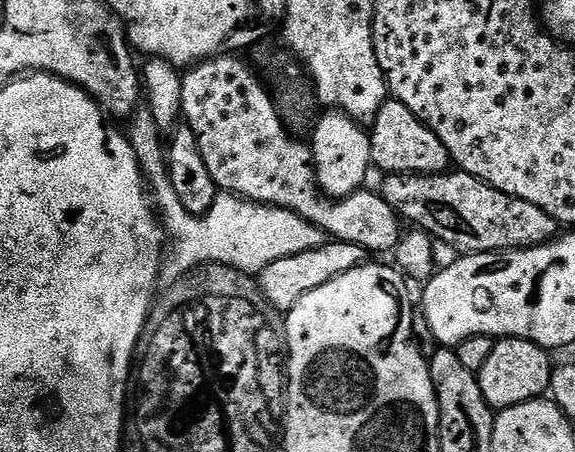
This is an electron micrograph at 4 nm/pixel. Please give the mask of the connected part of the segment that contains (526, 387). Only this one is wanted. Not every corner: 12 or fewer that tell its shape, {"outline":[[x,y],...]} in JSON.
{"outline":[[499,339],[477,372],[496,412],[546,396],[552,356]]}

